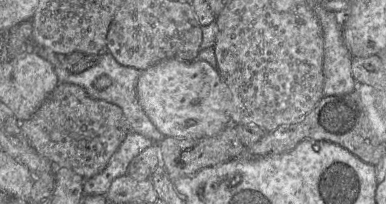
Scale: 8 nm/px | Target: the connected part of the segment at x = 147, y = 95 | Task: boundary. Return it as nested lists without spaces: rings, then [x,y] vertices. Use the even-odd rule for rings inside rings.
[[[167,59],[142,71],[137,82],[138,101],[165,137],[199,139],[217,135],[228,127],[231,92],[217,68],[196,59]]]

